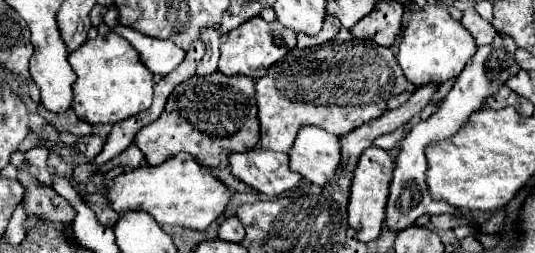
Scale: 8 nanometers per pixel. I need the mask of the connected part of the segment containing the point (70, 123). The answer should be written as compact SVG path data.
M38 104L38 114L58 132L72 132L78 136L88 136L92 134L92 126L84 120L80 120L72 110L64 112L64 114L48 114L48 110L44 110L44 106Z

